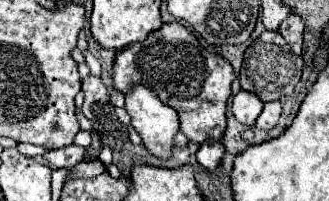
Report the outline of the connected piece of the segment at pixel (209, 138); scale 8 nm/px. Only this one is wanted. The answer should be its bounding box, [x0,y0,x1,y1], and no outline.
[112,22,234,172]

